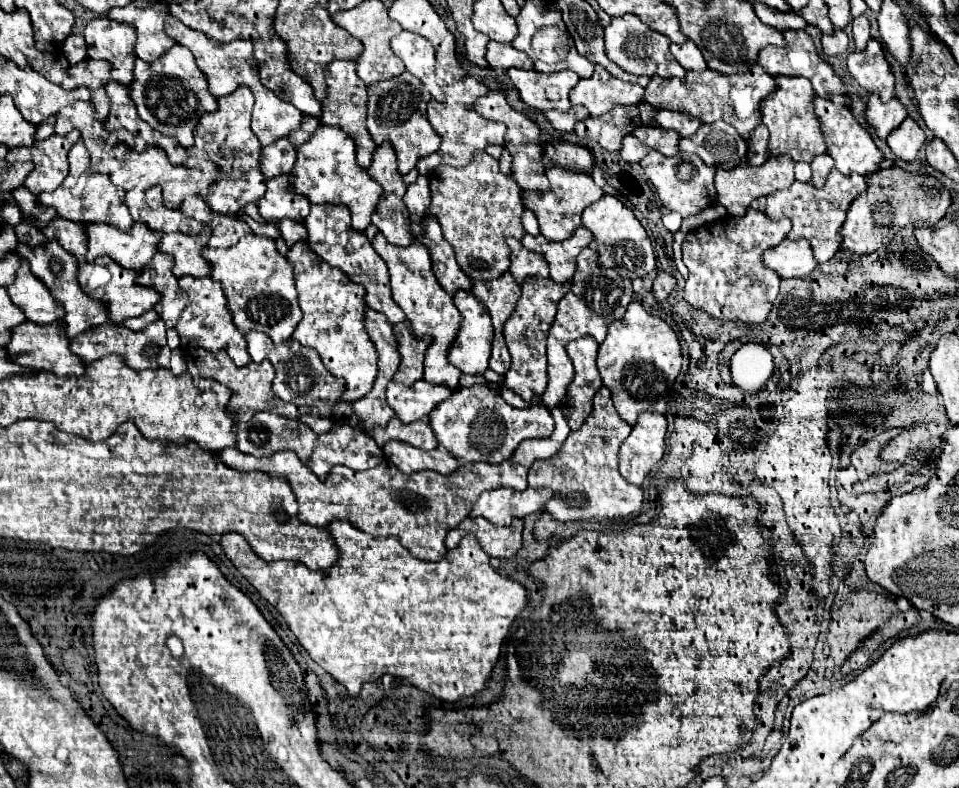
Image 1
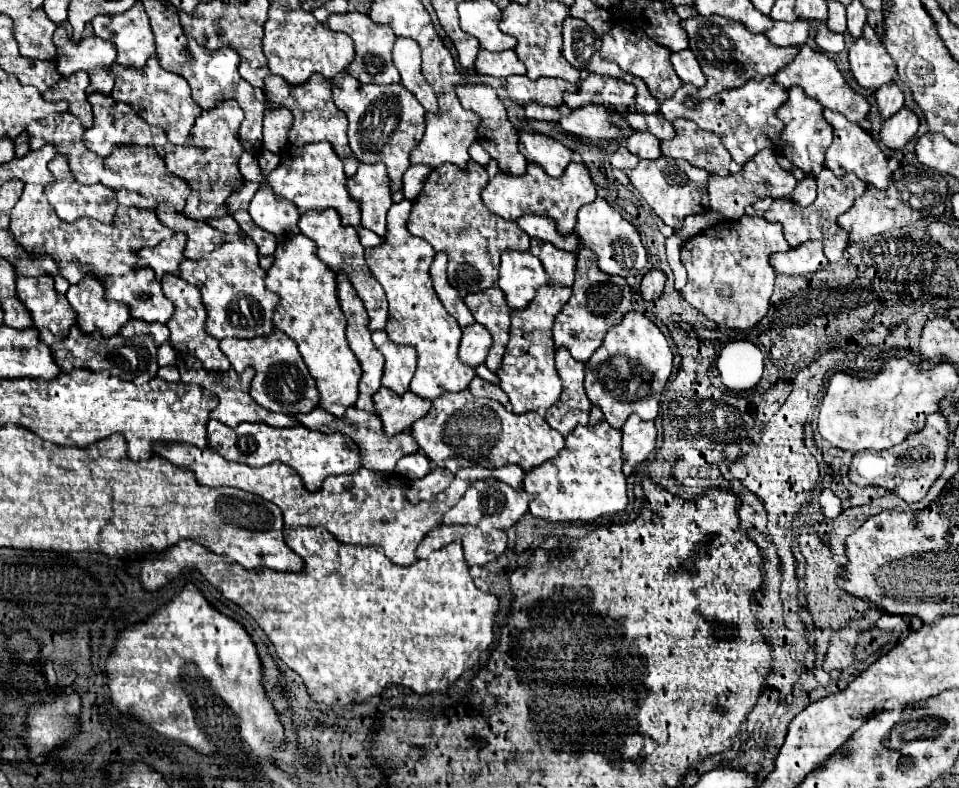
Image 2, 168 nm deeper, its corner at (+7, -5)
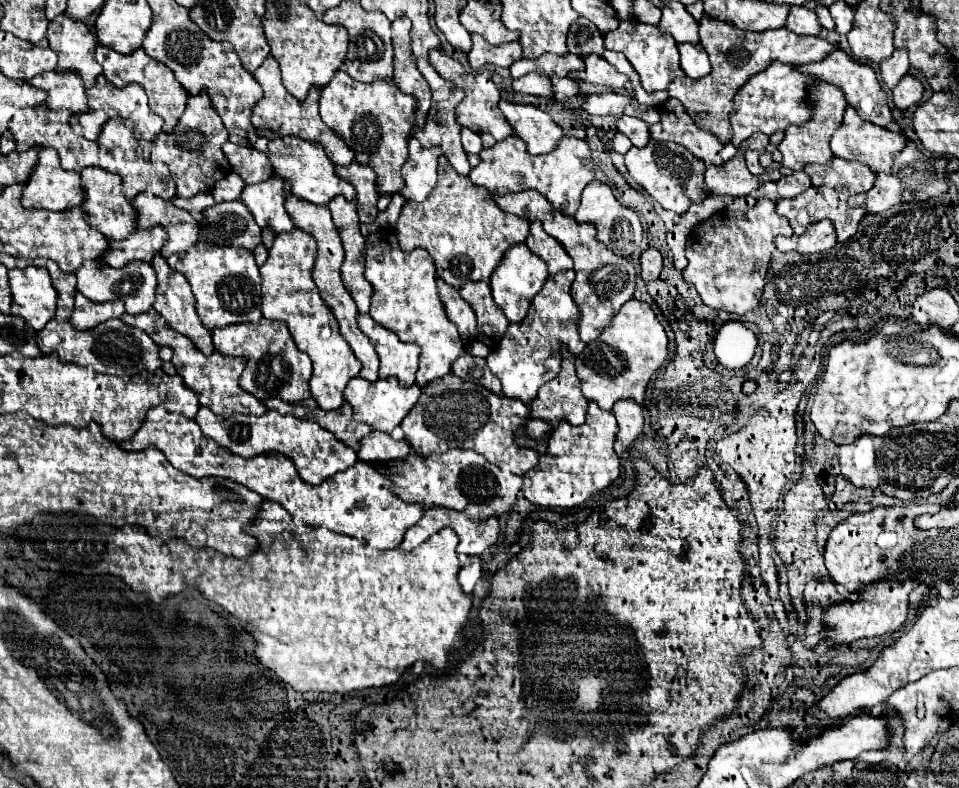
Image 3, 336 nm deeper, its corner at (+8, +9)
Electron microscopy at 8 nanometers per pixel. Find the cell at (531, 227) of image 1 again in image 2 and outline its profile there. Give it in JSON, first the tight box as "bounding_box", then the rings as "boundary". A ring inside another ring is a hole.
{"bounding_box":[516,214,632,362],"boundary":[[[526,214],[522,218],[516,220],[516,224],[530,236],[530,238],[540,238],[540,240],[556,240],[556,248],[562,248],[562,250],[568,250],[568,252],[574,252],[576,254],[576,280],[574,280],[574,286],[572,286],[572,296],[570,300],[566,302],[566,306],[560,310],[560,314],[556,316],[556,322],[554,322],[554,344],[556,348],[564,346],[574,360],[580,360],[580,362],[586,362],[594,352],[596,348],[602,344],[604,340],[604,334],[620,324],[620,320],[632,310],[632,288],[628,286],[626,278],[620,278],[620,276],[610,276],[606,272],[602,272],[596,264],[596,254],[586,248],[582,244],[582,240],[572,232],[568,236],[560,234],[556,228],[554,228],[554,220],[548,218],[548,216],[538,216],[538,214]]]}

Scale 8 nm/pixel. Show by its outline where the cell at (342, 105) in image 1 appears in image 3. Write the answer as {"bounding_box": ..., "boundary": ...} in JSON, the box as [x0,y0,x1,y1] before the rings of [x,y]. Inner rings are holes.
{"bounding_box":[251,56,353,166],"boundary":[[[267,56],[265,62],[253,72],[253,78],[261,84],[263,88],[263,98],[257,102],[257,106],[253,108],[253,116],[251,122],[255,124],[259,136],[267,136],[267,134],[275,134],[275,136],[299,136],[303,140],[311,140],[311,142],[321,142],[327,150],[327,156],[331,156],[331,160],[339,166],[347,166],[353,164],[353,152],[347,148],[345,140],[335,136],[335,132],[331,132],[331,128],[327,128],[319,116],[319,96],[321,96],[321,88],[311,88],[311,92],[307,94],[305,100],[295,100],[295,96],[291,96],[283,84],[281,84],[281,74],[279,74],[279,64],[275,58]]]}

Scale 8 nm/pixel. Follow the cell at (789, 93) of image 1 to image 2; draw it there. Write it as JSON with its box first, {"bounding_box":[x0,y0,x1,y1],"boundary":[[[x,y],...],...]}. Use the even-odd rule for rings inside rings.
{"bounding_box":[778,86,832,174],"boundary":[[[794,86],[792,90],[788,90],[788,102],[778,110],[778,114],[786,124],[780,134],[778,152],[784,154],[792,162],[792,166],[800,168],[804,174],[814,174],[824,166],[826,148],[832,144],[832,126],[824,118],[824,106],[818,100],[808,98],[802,88]]]}

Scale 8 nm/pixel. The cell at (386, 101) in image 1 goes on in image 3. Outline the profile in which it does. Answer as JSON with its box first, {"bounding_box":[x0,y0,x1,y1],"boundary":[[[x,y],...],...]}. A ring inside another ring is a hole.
{"bounding_box":[319,70,417,194],"boundary":[[[341,70],[341,72],[335,72],[331,82],[323,88],[321,100],[319,100],[319,114],[323,116],[323,122],[329,128],[333,128],[339,136],[345,138],[347,146],[355,154],[355,160],[371,166],[377,172],[381,194],[399,192],[403,188],[401,168],[407,160],[407,138],[409,138],[411,130],[415,128],[415,120],[417,120],[417,100],[415,100],[415,96],[407,96],[407,94],[399,92],[395,88],[393,80],[373,80],[371,84],[363,84],[363,82],[347,76],[347,72]]]}

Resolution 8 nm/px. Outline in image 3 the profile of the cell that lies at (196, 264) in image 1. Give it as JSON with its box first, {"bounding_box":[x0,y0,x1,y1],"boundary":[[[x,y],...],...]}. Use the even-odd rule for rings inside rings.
{"bounding_box":[103,224,167,268],"boundary":[[[161,224],[147,230],[135,230],[125,240],[111,242],[109,252],[103,256],[103,260],[113,268],[123,268],[131,260],[151,262],[155,254],[161,252],[163,244],[167,244],[167,232]]]}

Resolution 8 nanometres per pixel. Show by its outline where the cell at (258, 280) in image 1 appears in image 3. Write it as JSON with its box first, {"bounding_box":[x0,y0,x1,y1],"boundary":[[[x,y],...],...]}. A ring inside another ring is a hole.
{"bounding_box":[169,242,261,328],"boundary":[[[199,242],[183,254],[171,254],[169,266],[181,272],[195,294],[195,308],[201,322],[209,328],[225,328],[239,322],[259,322],[261,314],[261,274],[251,250]]]}

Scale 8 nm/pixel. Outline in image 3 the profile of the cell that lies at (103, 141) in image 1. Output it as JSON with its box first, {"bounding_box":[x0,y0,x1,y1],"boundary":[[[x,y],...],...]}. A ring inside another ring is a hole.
{"bounding_box":[9,104,95,172],"boundary":[[[41,104],[39,108],[21,108],[17,110],[17,114],[11,118],[9,130],[13,132],[15,140],[17,140],[17,150],[25,152],[27,148],[33,146],[51,146],[59,152],[61,158],[61,166],[65,170],[73,170],[73,172],[81,172],[87,166],[93,166],[93,150],[95,150],[95,142],[77,136],[71,128],[71,112],[55,112],[51,108],[47,108],[45,104]]]}

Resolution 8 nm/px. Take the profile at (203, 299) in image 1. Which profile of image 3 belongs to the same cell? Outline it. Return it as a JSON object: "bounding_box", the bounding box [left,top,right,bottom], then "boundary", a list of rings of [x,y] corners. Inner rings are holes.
{"bounding_box":[151,254,215,356],"boundary":[[[157,254],[157,256],[153,258],[151,266],[155,268],[157,280],[159,280],[159,284],[157,284],[157,300],[155,300],[153,308],[167,320],[167,324],[169,324],[173,330],[177,330],[177,332],[185,334],[187,338],[191,338],[191,342],[193,342],[205,356],[211,356],[211,354],[215,352],[215,346],[213,346],[213,340],[211,340],[211,332],[209,332],[207,328],[203,328],[203,322],[199,320],[199,316],[197,316],[197,312],[195,312],[195,298],[193,298],[191,286],[187,284],[187,278],[185,278],[183,274],[179,274],[179,272],[173,272],[173,268],[167,264],[167,260],[165,260],[161,254]]]}

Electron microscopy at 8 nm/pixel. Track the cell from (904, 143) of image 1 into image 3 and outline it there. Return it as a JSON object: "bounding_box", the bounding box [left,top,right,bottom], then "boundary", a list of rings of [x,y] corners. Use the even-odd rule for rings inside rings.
{"bounding_box":[893,76,923,110],"boundary":[[[905,76],[893,90],[893,104],[897,110],[909,110],[911,106],[917,106],[923,96],[923,84],[913,78]]]}

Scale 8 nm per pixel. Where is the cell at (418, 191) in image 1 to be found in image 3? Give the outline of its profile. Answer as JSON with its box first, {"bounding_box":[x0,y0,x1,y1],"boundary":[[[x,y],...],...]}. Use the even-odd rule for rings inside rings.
{"bounding_box":[365,228,465,386],"boundary":[[[385,228],[381,232],[369,234],[365,240],[367,240],[365,278],[375,288],[373,298],[371,298],[369,316],[373,320],[377,320],[381,326],[385,326],[387,330],[395,332],[401,340],[413,342],[421,348],[419,370],[417,370],[417,384],[419,386],[423,386],[423,384],[439,378],[439,376],[451,374],[451,364],[465,352],[465,344],[463,344],[455,324],[451,324],[451,320],[447,320],[447,316],[443,312],[443,302],[439,300],[439,290],[437,290],[437,284],[435,284],[435,276],[437,276],[435,274],[435,262],[431,260],[431,256],[427,252],[423,252],[423,248],[417,248],[415,252],[401,252],[399,240],[397,240],[393,228]]]}

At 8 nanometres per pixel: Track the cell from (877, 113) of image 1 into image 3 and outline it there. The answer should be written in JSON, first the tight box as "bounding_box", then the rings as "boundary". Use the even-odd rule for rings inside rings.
{"bounding_box":[879,50,909,88],"boundary":[[[895,50],[891,58],[883,60],[883,64],[879,64],[881,68],[881,78],[887,84],[887,88],[895,88],[901,78],[909,72],[909,58],[905,50]]]}

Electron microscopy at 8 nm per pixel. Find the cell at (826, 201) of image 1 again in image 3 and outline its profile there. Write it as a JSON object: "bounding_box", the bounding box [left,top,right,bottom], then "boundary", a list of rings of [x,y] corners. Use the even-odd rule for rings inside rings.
{"bounding_box":[777,158,875,242],"boundary":[[[833,158],[827,164],[807,164],[805,172],[811,178],[811,188],[807,192],[803,192],[803,196],[795,196],[795,198],[781,198],[777,200],[777,210],[781,216],[785,216],[791,224],[791,228],[795,230],[795,234],[803,234],[805,228],[813,222],[819,220],[831,220],[833,228],[837,232],[837,240],[845,242],[847,238],[851,238],[857,232],[857,224],[863,218],[863,208],[851,208],[847,204],[847,198],[859,192],[867,192],[873,182],[875,182],[875,174],[859,162],[847,162],[843,158]]]}

